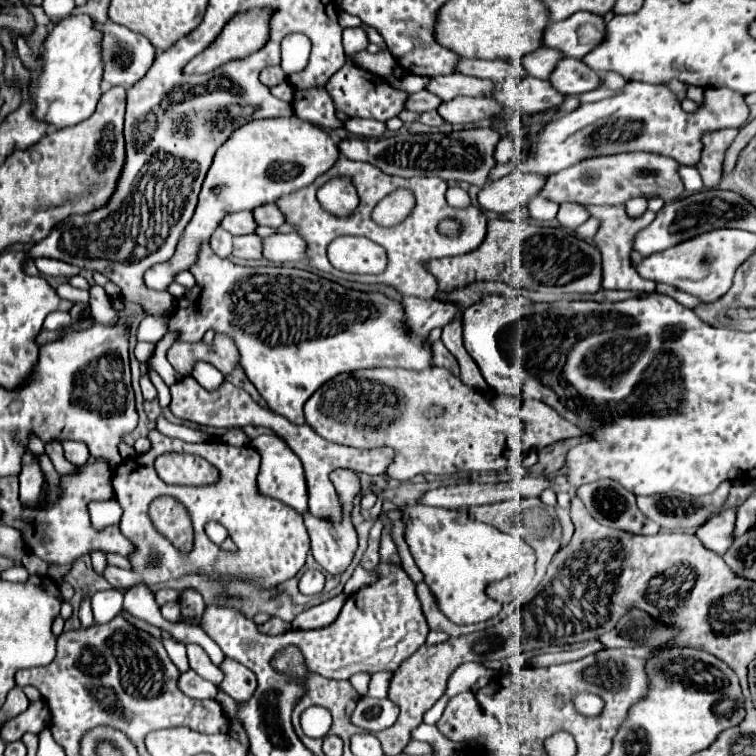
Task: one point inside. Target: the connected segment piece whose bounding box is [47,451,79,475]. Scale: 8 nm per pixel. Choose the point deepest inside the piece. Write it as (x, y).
(61, 464)

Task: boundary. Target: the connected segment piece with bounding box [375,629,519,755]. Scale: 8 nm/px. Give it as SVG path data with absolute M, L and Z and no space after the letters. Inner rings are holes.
M483 629L483 631L475 631L471 635L463 635L463 637L449 637L447 641L443 641L439 645L423 645L423 649L417 649L407 661L403 661L403 665L399 665L399 669L393 673L388 691L388 698L399 707L398 719L393 727L375 733L375 737L383 745L383 751L387 751L389 755L399 755L403 751L403 747L411 741L411 729L415 729L423 721L423 713L439 701L439 697L447 689L445 683L447 683L449 675L459 665L463 665L467 661L485 663L485 661L505 659L505 657L517 653L519 645L511 645L511 641L507 641L507 637L511 637L511 633L507 633L505 629L499 629L495 639L491 637L493 633L495 633L493 629ZM435 681L443 683L443 685L433 685Z

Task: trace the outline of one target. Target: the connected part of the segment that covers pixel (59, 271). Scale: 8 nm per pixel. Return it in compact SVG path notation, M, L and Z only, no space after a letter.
M47 257L35 259L35 267L37 267L43 275L53 275L53 277L59 277L59 275L73 277L73 275L79 273L79 267L69 265L69 263L63 263L63 261L57 261L57 259L47 259Z

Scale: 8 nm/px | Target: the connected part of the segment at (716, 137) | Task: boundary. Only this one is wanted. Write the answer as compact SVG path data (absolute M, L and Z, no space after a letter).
M719 129L719 131L707 131L701 137L703 153L701 161L697 163L697 169L703 177L705 187L717 187L723 179L723 159L727 147L737 137L739 129Z

